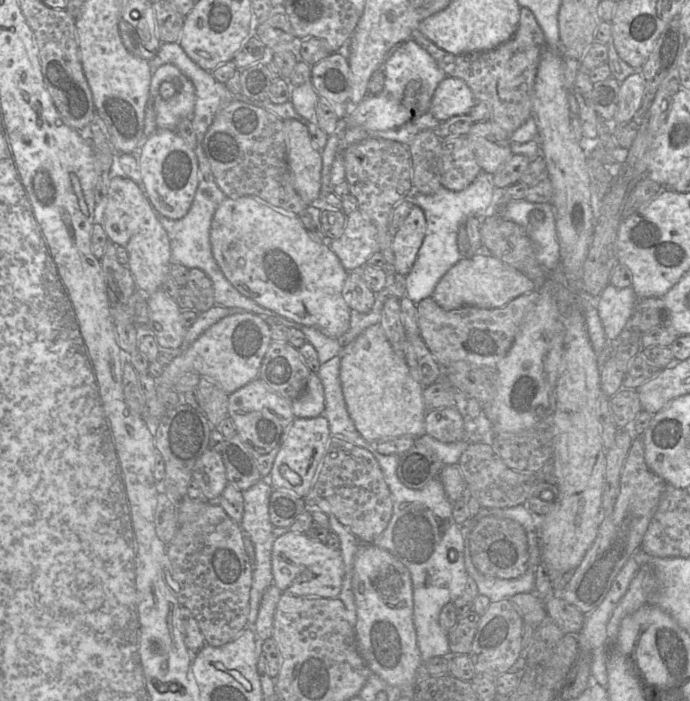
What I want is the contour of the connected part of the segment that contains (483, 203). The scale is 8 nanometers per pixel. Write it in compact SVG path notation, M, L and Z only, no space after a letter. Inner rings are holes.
M482 170L462 191L452 191L444 187L431 195L413 191L410 199L424 211L427 221L426 236L411 271L405 276L406 296L417 304L426 298L431 298L440 279L463 258L457 244L460 224L471 216L483 219L489 213L499 213L500 202L503 202L504 198L502 190L494 186L492 175Z

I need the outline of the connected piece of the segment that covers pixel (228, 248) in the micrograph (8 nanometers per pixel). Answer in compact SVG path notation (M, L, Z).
M226 197L213 215L210 242L213 257L227 280L259 306L315 327L332 338L341 337L349 329L351 309L343 298L344 282L349 272L328 243L311 237L297 215L280 210L260 198Z

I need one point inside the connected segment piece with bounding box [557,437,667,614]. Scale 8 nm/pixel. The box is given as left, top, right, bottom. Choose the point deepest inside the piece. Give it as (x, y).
(620, 534)

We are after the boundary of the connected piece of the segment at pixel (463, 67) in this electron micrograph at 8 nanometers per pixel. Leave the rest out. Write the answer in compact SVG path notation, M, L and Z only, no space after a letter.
M520 8L518 28L511 39L490 51L454 55L437 47L419 32L413 38L436 61L447 76L464 80L477 102L484 101L491 106L493 121L507 136L523 125L533 115L533 92L538 66L547 48L545 36L528 8Z

